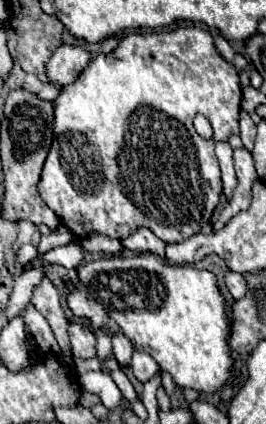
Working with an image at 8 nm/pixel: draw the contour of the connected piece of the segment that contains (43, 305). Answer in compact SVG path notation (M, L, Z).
M43 280L35 290L33 290L33 298L31 302L35 304L35 308L47 318L51 330L53 330L53 336L55 340L59 342L59 348L63 354L71 354L71 342L69 342L69 336L67 336L67 326L69 326L69 320L65 316L65 310L61 306L61 296L59 296L59 290L51 284L51 280Z

